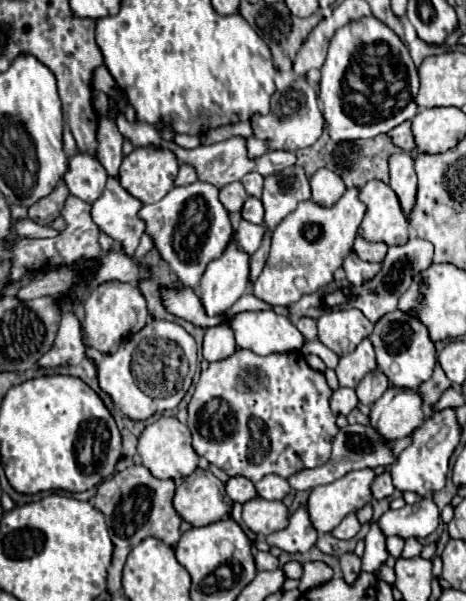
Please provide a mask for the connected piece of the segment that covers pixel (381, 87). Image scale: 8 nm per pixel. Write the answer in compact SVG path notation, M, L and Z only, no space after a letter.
M370 16L370 18L354 20L342 26L340 30L336 30L336 34L330 40L326 62L322 64L322 80L320 80L320 94L318 94L330 138L334 138L336 142L342 142L342 140L374 138L378 134L390 132L394 126L402 124L404 120L414 118L416 94L418 94L416 66L408 54L408 48L386 24Z

